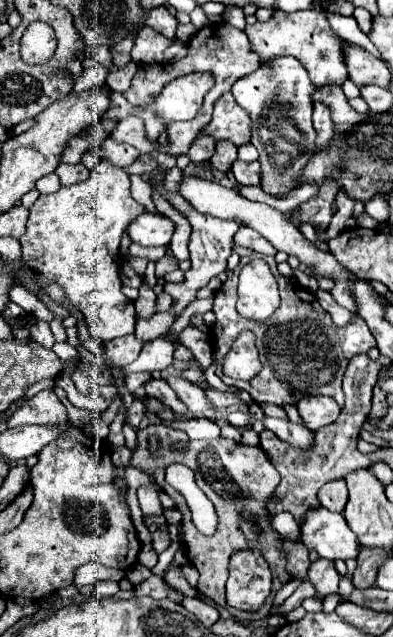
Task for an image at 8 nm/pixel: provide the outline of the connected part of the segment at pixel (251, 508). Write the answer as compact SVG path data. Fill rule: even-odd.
M153 423L147 425L143 429L137 431L137 447L133 449L133 457L131 457L131 467L153 475L157 485L175 501L175 507L181 511L183 519L181 519L181 527L183 527L183 549L187 555L187 561L197 567L197 571L201 573L199 577L199 593L213 599L215 605L227 609L237 621L257 621L257 619L265 619L270 615L271 605L275 593L291 581L289 573L287 573L287 557L283 553L283 539L281 535L271 527L271 519L273 515L269 513L269 501L273 501L273 489L279 483L279 473L277 469L267 461L265 453L261 447L247 447L243 443L231 441L231 439L201 439L201 441L193 441L189 439L183 431L175 431L171 427L165 427L161 423ZM143 433L155 433L161 439L161 457L151 459L147 445L145 445L145 437ZM171 443L187 443L185 451L171 451ZM171 463L183 463L189 465L195 471L195 481L199 485L199 489L213 501L215 511L219 515L219 529L213 537L205 537L201 535L193 521L191 521L191 513L187 509L187 503L183 499L183 495L175 489L171 489L165 483L165 467ZM237 549L257 549L265 561L269 563L269 569L275 577L275 587L267 597L265 605L255 611L255 613L245 613L245 611L237 611L231 609L225 601L225 581L229 577L229 557L233 553L237 553ZM193 553L193 555L191 555Z

